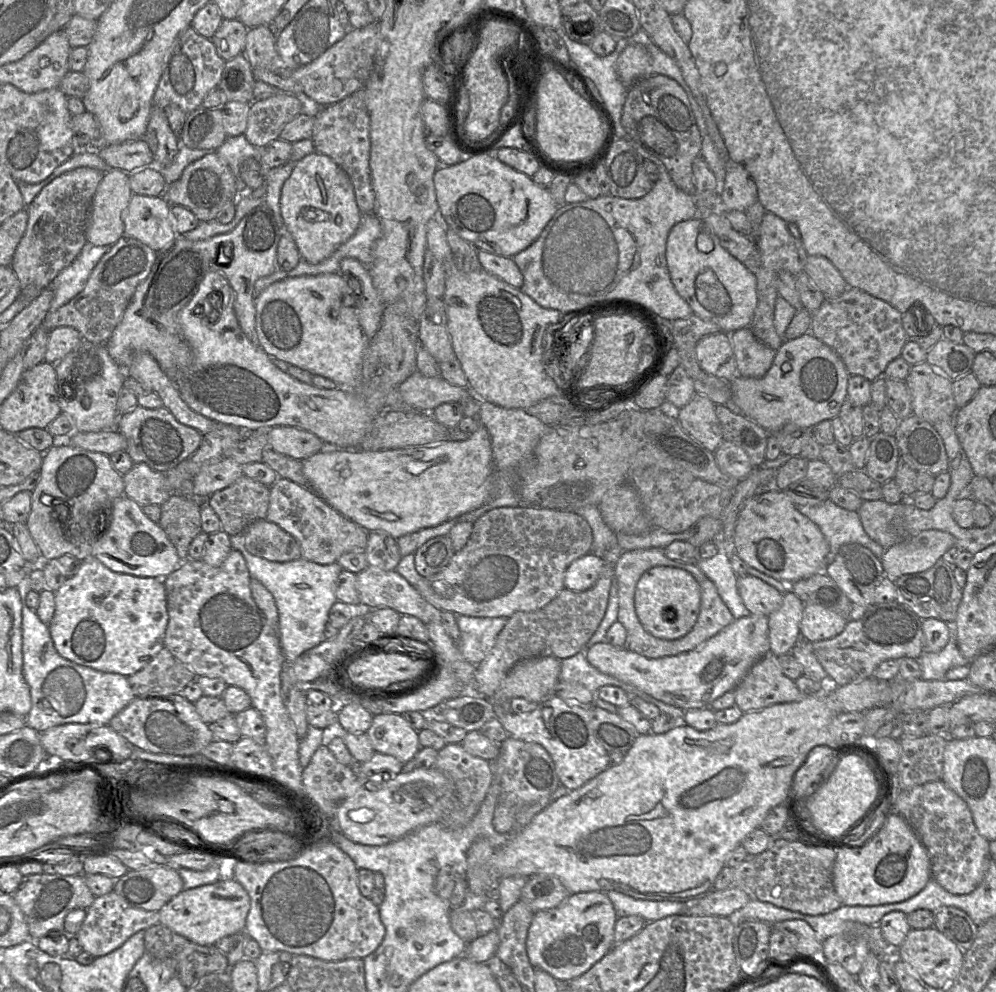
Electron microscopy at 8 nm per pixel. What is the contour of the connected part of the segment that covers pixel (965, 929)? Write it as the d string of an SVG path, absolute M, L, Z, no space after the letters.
M941 907L934 913L934 928L954 942L962 952L972 946L978 927L963 911L955 907Z

